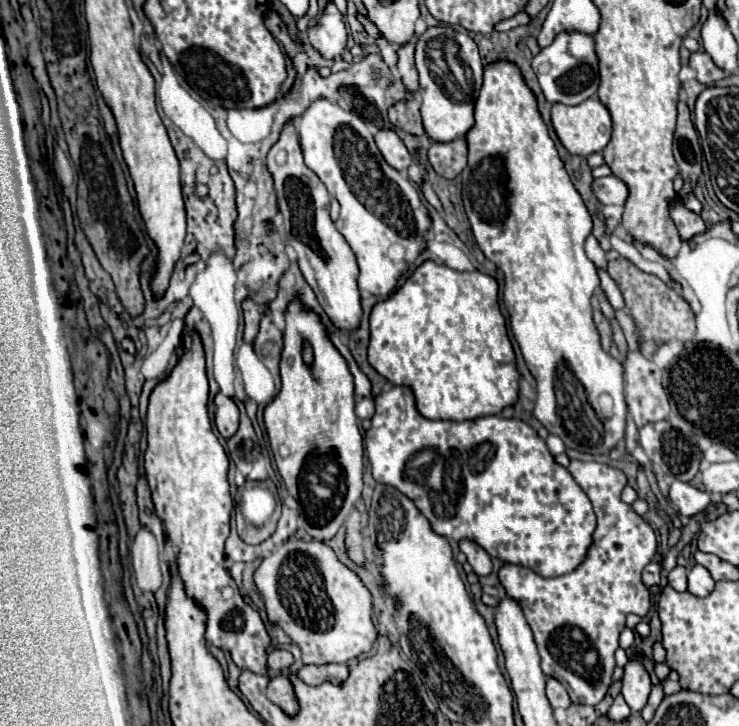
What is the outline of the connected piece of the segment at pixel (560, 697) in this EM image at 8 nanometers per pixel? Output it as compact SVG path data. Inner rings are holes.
M548 678L548 682L546 682L546 696L548 696L552 708L568 708L572 704L566 688L554 678Z

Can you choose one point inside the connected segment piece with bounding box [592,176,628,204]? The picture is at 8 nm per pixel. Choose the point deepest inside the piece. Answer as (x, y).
(609, 184)

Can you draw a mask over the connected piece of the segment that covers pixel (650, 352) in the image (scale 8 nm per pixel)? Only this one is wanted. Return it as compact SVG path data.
M620 258L620 260L610 260L608 262L608 274L616 280L618 288L622 290L624 304L628 316L634 320L634 326L638 330L638 350L646 356L652 358L658 350L658 342L668 342L672 338L686 342L696 334L696 318L690 308L690 304L672 288L668 288L660 278L648 276L640 268L636 268L632 262Z

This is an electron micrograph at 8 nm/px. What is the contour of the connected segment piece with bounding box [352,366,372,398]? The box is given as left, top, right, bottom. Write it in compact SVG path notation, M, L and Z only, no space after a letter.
M352 366L354 370L352 370L352 374L354 374L354 382L356 382L356 396L358 398L362 398L362 396L372 396L370 394L370 382L368 382L368 378L360 372L360 370L356 370L356 366Z

